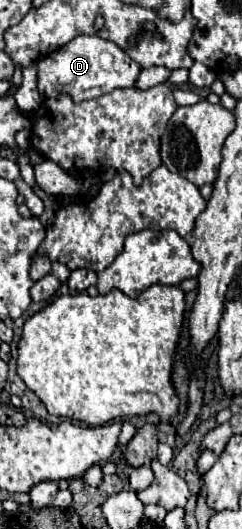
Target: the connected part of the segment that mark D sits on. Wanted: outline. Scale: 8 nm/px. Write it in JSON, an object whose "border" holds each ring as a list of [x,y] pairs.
{"border":[[[77,36],[59,50],[39,58],[35,62],[35,68],[37,68],[37,90],[43,100],[55,98],[59,94],[69,94],[73,102],[97,98],[115,88],[131,88],[141,70],[141,66],[133,62],[125,54],[125,50],[121,50],[111,40],[103,40],[99,36]]]}

